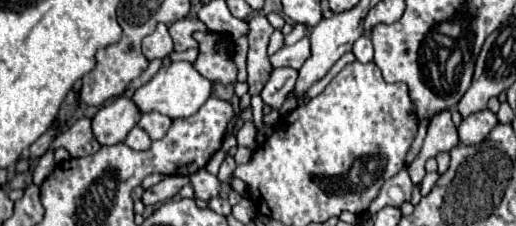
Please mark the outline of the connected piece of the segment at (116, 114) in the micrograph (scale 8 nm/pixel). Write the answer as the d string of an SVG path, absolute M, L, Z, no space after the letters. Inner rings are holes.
M116 97L100 107L92 119L92 131L100 145L116 145L126 139L128 131L140 121L140 109L130 97Z

